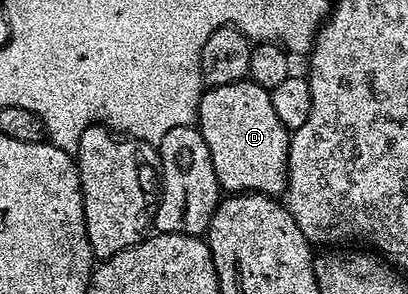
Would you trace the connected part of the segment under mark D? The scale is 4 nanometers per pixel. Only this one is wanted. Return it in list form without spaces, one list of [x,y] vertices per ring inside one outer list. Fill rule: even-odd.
[[[249,78],[206,88],[198,103],[196,127],[208,142],[208,154],[212,154],[212,166],[223,193],[262,192],[275,198],[285,193],[291,133],[276,118],[267,89]]]

